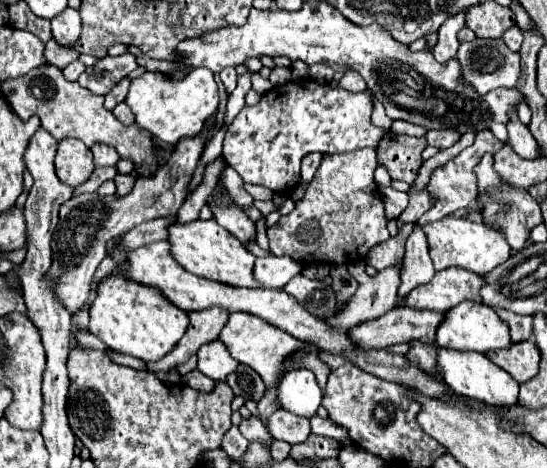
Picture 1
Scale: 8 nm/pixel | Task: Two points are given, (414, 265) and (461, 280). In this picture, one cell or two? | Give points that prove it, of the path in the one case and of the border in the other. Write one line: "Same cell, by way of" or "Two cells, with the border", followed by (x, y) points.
Two cells, with the border (401, 299), (405, 298), (413, 289), (417, 289), (418, 286), (430, 283), (430, 280), (434, 277), (434, 274), (437, 271)

